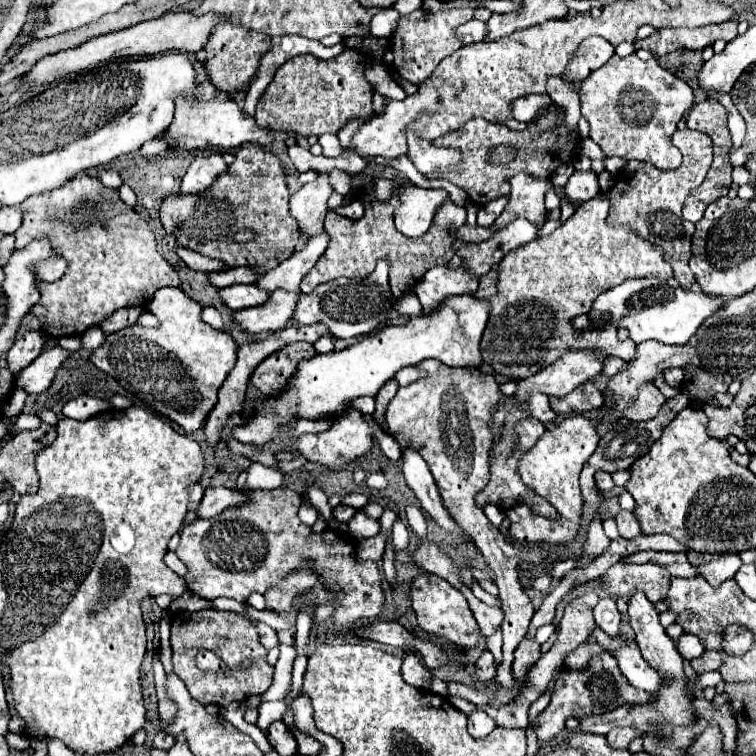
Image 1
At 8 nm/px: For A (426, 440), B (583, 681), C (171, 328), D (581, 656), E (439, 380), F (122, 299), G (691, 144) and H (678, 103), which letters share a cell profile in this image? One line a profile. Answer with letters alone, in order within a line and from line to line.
A E
B
C
D
F
G
H

